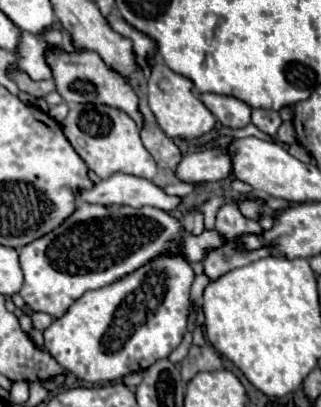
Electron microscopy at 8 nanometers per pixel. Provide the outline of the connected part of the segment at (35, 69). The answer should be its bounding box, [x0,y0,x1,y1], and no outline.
[16,32,52,80]

